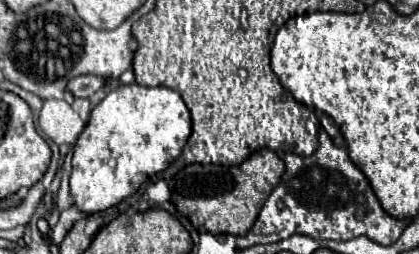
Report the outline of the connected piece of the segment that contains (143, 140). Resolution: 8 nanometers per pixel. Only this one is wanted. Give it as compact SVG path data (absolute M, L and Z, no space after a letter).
M121 84L111 90L89 114L89 120L75 144L73 170L71 170L71 198L83 214L105 212L109 206L119 204L153 174L165 170L183 150L191 136L191 116L183 98L171 88L147 88L139 84Z

